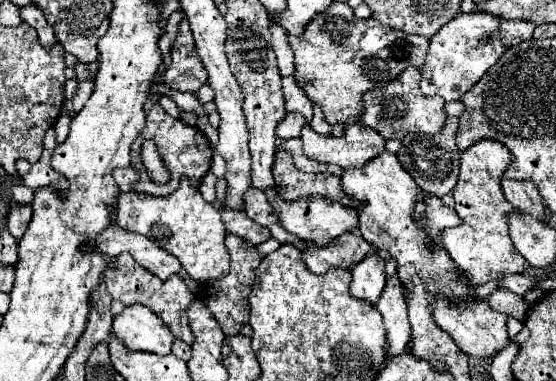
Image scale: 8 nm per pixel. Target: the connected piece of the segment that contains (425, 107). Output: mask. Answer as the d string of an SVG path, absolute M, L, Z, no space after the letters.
M410 66L388 86L380 90L370 90L368 94L364 94L364 114L360 116L360 120L366 126L374 128L384 138L402 140L410 132L434 134L434 132L440 132L446 122L444 98L424 96L420 92L420 68Z

